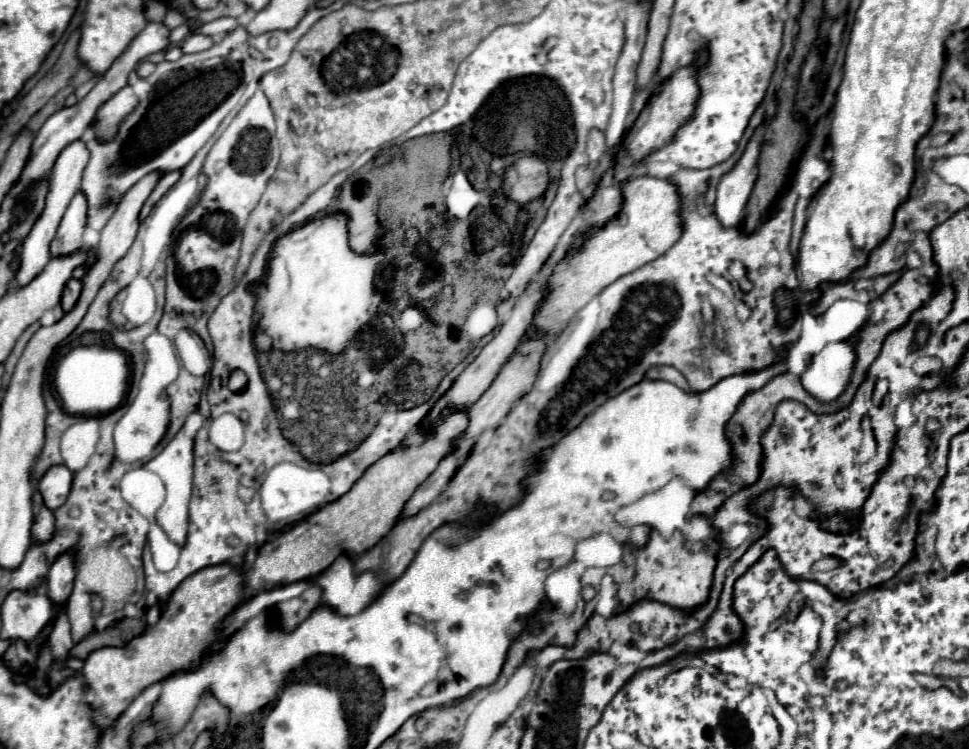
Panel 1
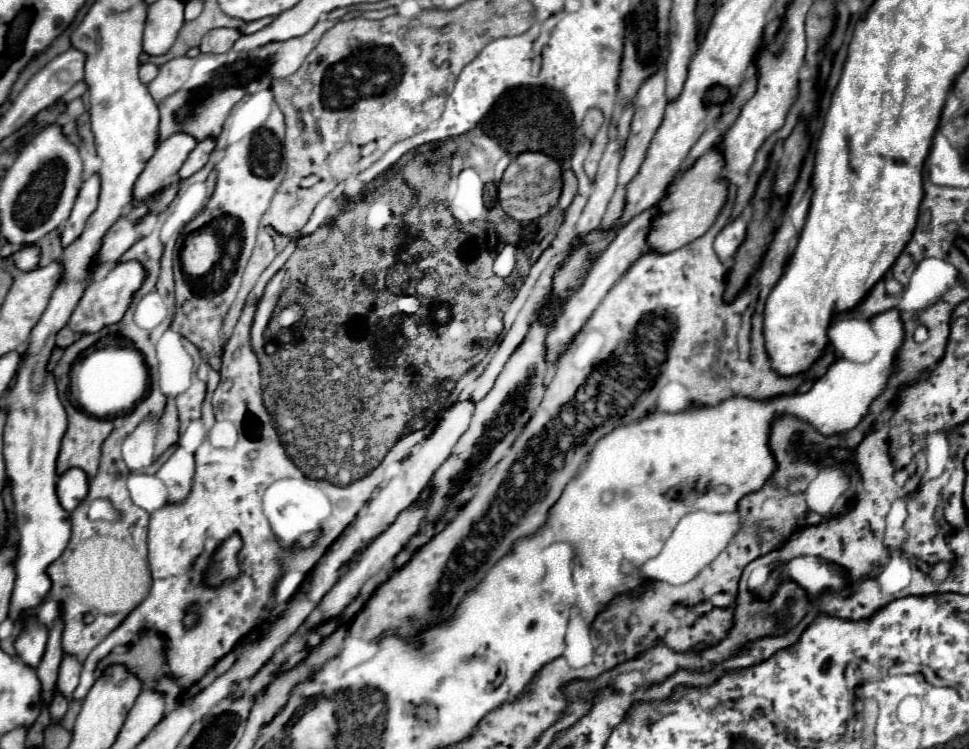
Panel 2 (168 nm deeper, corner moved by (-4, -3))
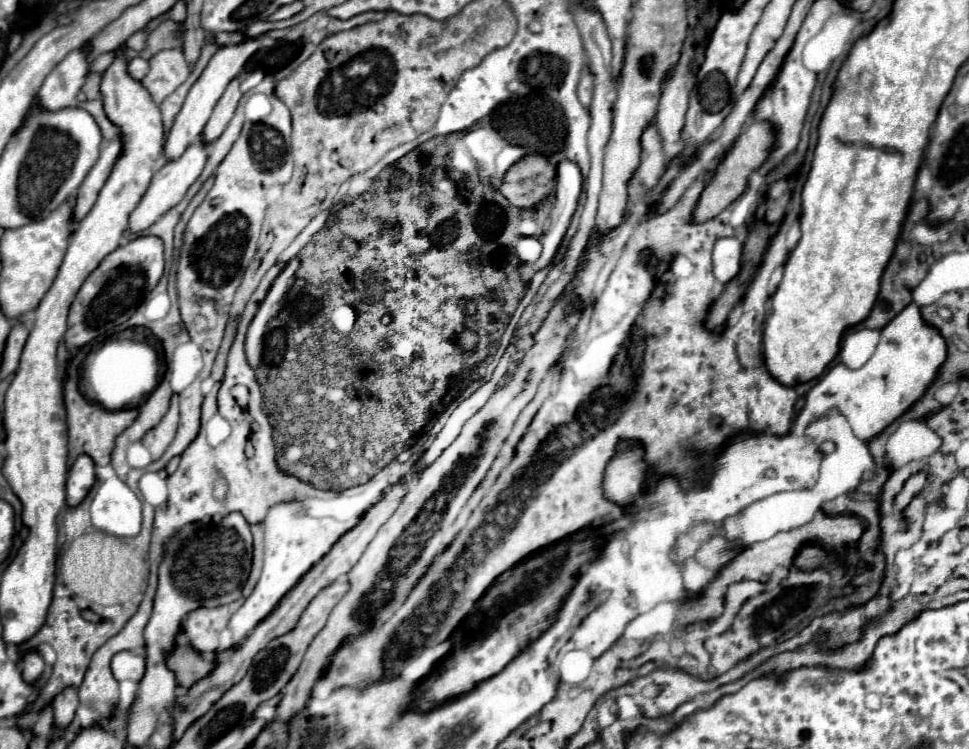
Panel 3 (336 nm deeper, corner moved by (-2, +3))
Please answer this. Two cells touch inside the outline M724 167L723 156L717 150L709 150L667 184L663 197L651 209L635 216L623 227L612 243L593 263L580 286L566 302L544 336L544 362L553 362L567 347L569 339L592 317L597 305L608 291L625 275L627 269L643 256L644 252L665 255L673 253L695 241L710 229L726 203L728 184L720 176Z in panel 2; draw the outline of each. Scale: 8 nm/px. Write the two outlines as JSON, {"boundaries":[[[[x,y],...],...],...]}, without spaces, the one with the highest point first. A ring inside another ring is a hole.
{"boundaries":[[[[712,149],[700,155],[688,169],[679,170],[679,174],[667,184],[663,197],[654,205],[657,213],[646,237],[646,252],[673,253],[710,229],[728,197],[728,184],[720,176],[723,167],[723,156]]],[[[655,206],[643,213],[635,216],[626,227],[623,227],[615,239],[612,239],[612,243],[609,244],[607,250],[605,250],[599,258],[593,263],[593,266],[589,269],[580,286],[576,288],[575,292],[566,302],[562,311],[556,316],[553,324],[549,326],[546,336],[544,336],[544,362],[553,362],[557,359],[559,353],[567,347],[569,339],[583,327],[583,323],[592,317],[592,313],[597,310],[597,305],[601,303],[602,299],[607,295],[608,291],[616,285],[616,283],[625,275],[627,269],[643,256],[646,252],[646,237],[650,231],[650,224],[652,219],[657,213]]]]}

